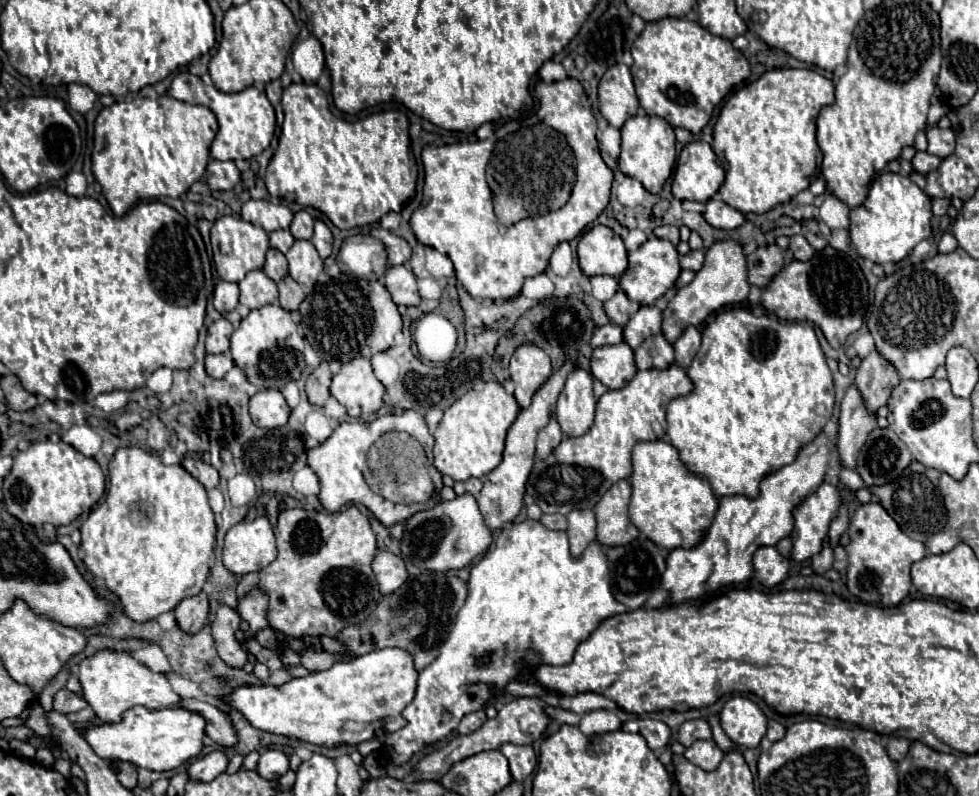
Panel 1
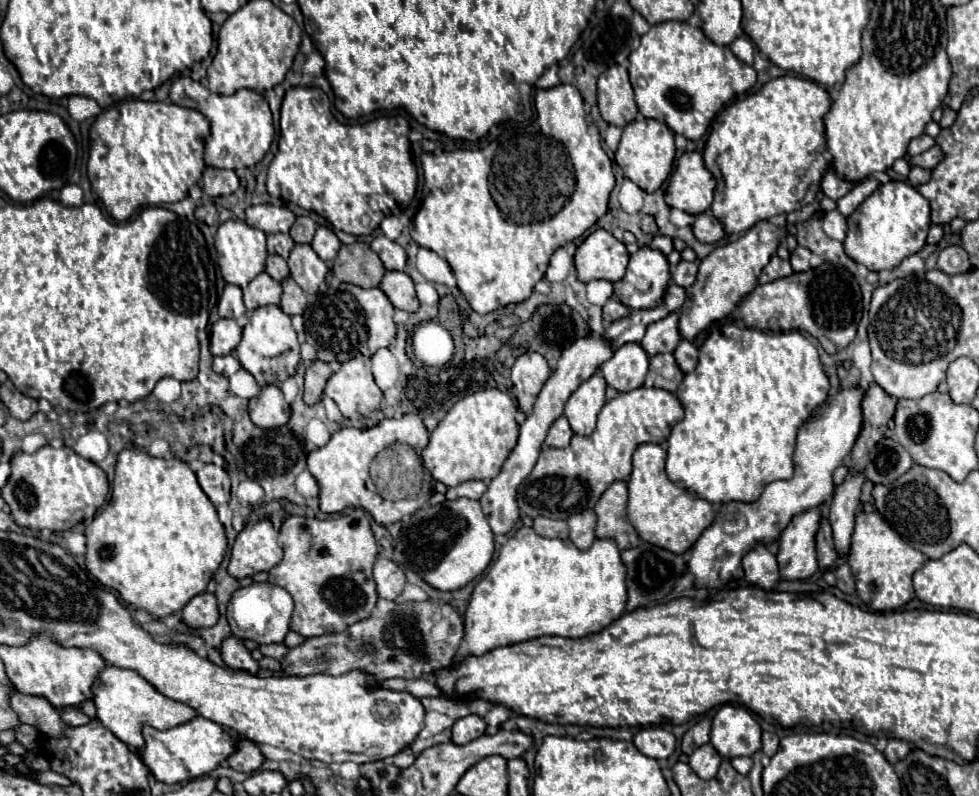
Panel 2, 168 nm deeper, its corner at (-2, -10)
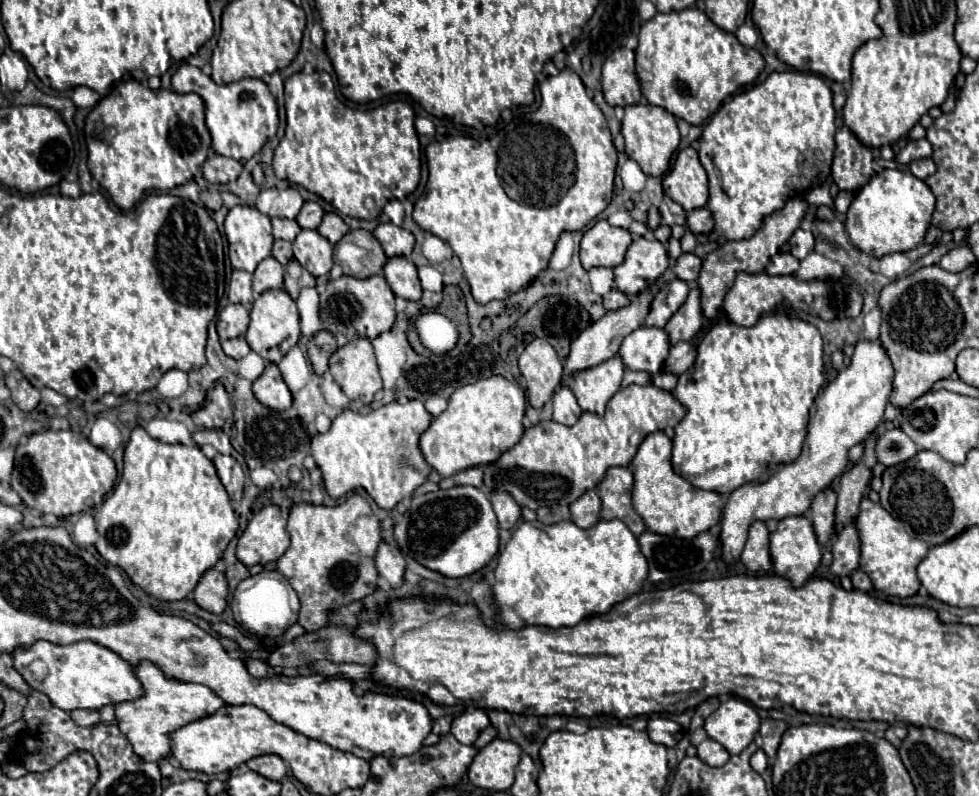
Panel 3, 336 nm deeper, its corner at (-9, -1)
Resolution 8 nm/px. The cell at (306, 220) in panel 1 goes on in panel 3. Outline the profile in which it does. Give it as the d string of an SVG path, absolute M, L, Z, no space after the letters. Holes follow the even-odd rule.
M306 201L300 215L296 217L296 221L302 229L318 229L318 225L322 223L322 217L324 217L322 207L314 201Z

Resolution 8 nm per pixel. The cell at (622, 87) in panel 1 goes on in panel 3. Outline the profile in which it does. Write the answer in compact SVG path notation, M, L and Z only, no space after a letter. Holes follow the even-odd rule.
M626 47L616 49L602 67L602 91L610 107L628 107L642 101L640 81L634 71L634 53Z

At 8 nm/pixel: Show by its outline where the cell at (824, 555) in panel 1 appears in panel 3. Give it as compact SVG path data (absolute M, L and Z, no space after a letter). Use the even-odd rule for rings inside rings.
M832 487L816 495L810 507L810 519L814 523L814 531L820 545L826 545L832 539L836 527L836 493L832 491Z

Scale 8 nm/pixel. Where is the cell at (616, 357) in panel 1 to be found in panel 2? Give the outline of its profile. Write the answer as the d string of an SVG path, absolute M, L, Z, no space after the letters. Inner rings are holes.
M623 344L615 350L615 356L601 366L601 372L611 388L627 392L643 386L647 368L649 356L641 344Z

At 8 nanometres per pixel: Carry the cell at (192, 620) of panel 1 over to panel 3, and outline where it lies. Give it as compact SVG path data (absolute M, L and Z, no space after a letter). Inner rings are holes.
M208 569L192 593L196 605L216 615L220 615L226 609L226 597L228 583L224 579L224 573L218 573L216 569Z

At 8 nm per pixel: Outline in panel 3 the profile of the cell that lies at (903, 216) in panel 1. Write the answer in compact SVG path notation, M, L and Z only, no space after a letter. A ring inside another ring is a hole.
M884 169L882 173L872 175L868 185L864 185L854 197L846 215L846 231L850 241L860 251L880 259L884 255L910 251L922 245L932 221L932 213L934 193L922 179L914 177L910 171Z

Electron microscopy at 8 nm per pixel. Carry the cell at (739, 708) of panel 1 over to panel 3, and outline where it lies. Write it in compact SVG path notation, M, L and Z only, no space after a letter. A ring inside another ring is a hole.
M730 697L706 719L708 737L716 739L730 755L744 751L760 731L760 715L744 699Z

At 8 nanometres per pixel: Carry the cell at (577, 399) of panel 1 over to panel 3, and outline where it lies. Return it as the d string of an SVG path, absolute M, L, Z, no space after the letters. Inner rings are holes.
M612 357L592 369L580 371L570 379L570 389L582 411L604 415L610 397L620 389L624 365L620 357Z

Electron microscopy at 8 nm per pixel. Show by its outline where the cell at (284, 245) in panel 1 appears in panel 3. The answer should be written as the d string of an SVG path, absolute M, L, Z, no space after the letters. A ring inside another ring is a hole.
M274 217L272 219L272 227L274 227L274 231L272 231L274 239L284 239L284 241L290 241L290 243L300 233L300 225L296 221L290 221L290 219L278 219L278 217Z

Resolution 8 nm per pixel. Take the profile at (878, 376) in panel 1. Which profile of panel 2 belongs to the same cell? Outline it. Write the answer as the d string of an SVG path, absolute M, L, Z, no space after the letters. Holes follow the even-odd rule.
M869 384L861 406L863 406L863 430L861 430L861 434L849 454L849 460L847 460L847 464L853 472L865 470L867 456L869 456L873 444L877 444L887 432L887 422L895 414L897 400L891 398L877 384Z

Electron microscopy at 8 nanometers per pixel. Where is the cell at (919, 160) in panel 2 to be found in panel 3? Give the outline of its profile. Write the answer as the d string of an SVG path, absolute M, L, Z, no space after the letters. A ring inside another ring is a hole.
M918 139L918 141L908 141L906 147L900 149L900 153L896 155L896 159L900 163L912 163L916 159L924 159L932 155L932 145L928 139Z

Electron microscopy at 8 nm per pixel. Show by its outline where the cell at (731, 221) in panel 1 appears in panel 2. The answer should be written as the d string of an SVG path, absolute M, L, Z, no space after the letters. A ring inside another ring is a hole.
M711 212L697 214L697 216L695 216L695 222L693 222L693 226L691 226L691 230L693 230L695 238L697 238L699 242L705 242L705 244L717 242L717 240L721 240L721 238L725 236L723 226L719 224L719 220L717 220Z

